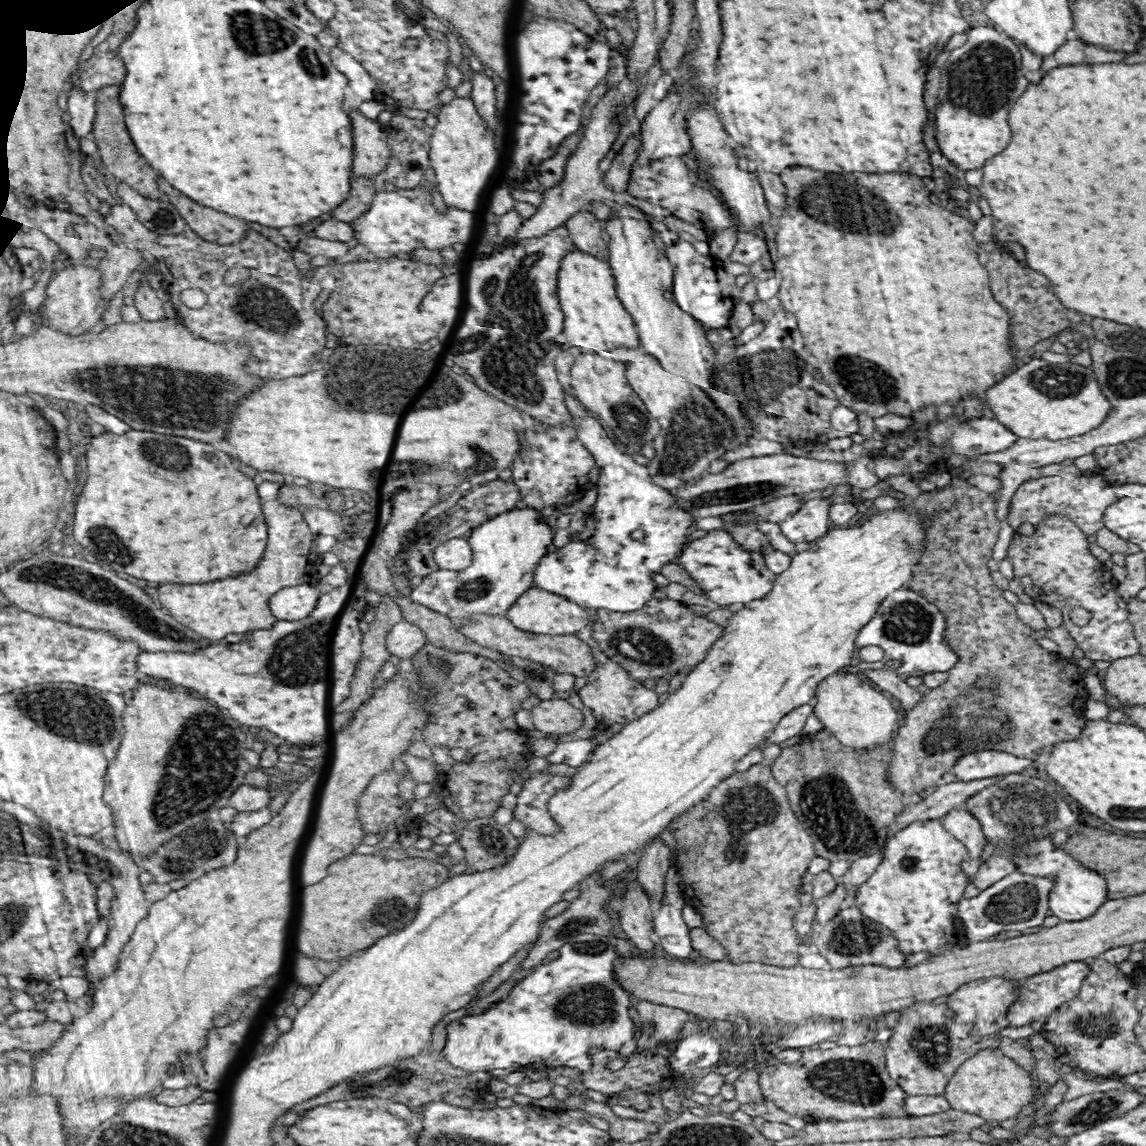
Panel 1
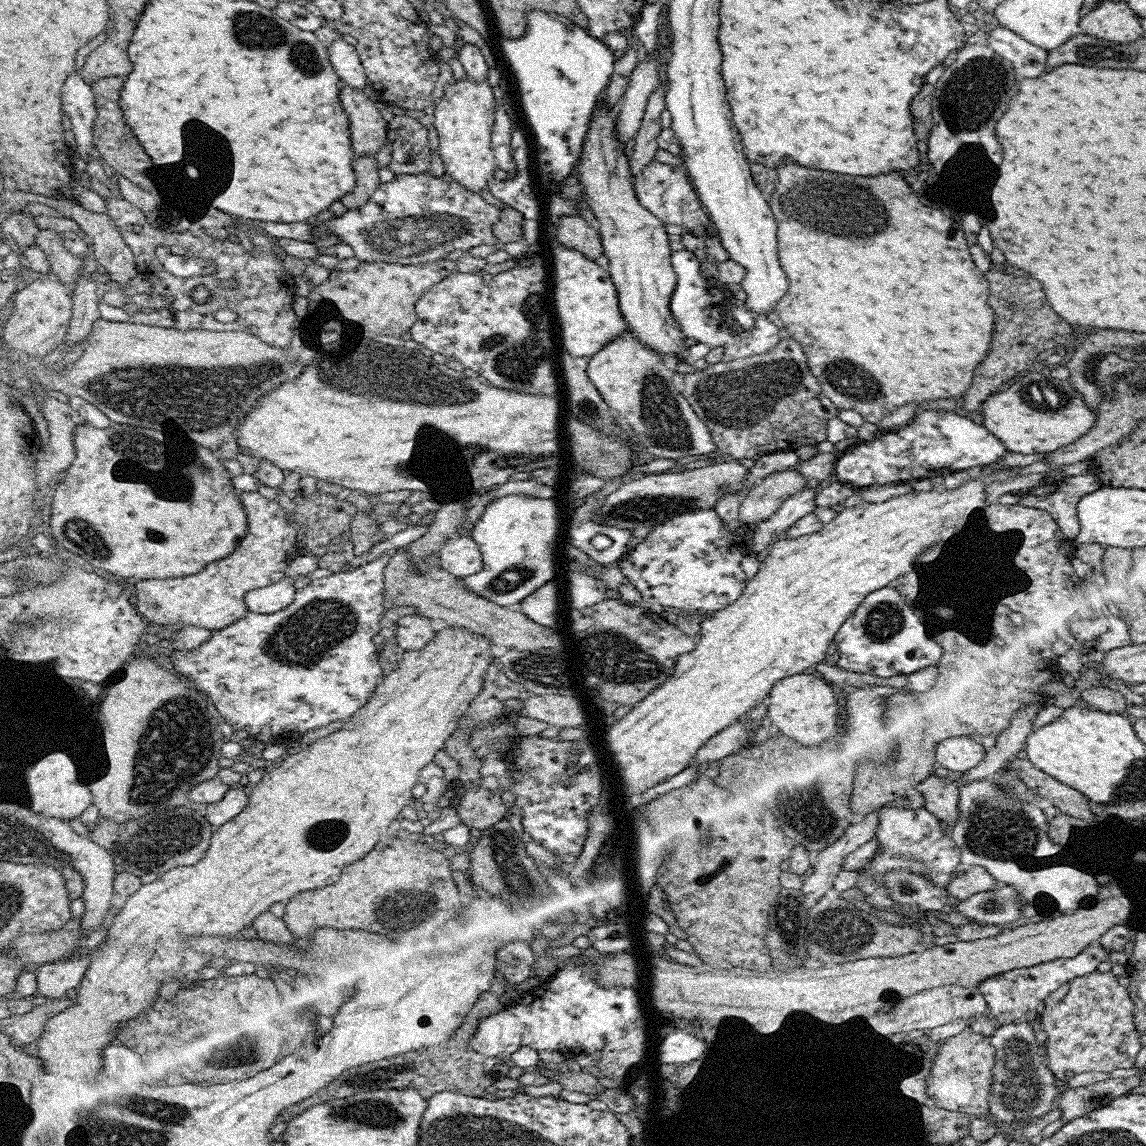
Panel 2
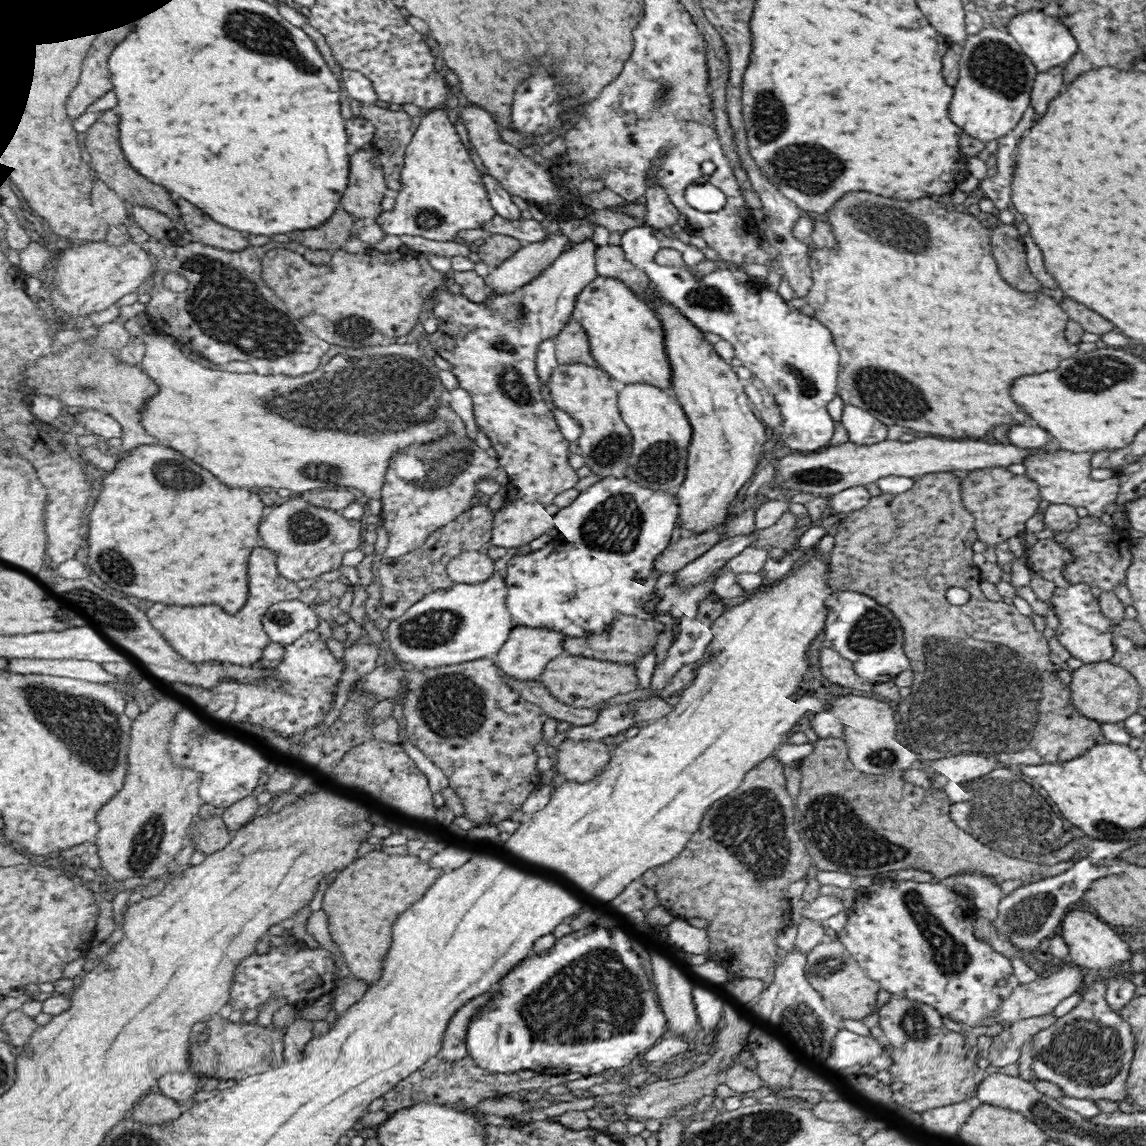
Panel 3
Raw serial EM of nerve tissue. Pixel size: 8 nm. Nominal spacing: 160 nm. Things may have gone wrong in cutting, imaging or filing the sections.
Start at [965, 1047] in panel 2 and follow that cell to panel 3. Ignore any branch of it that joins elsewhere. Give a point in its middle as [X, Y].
[1003, 1134]

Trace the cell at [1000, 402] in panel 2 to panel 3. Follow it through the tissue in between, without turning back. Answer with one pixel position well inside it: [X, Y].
[1096, 400]

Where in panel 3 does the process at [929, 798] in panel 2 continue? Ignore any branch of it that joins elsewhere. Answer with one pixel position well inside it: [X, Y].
[986, 895]

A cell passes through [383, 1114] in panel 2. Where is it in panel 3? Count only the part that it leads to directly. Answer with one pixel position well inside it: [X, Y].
[431, 1134]

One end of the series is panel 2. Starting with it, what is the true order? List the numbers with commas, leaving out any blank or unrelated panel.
2, 1, 3

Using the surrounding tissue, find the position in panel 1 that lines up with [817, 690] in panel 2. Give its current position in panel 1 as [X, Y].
[849, 686]

